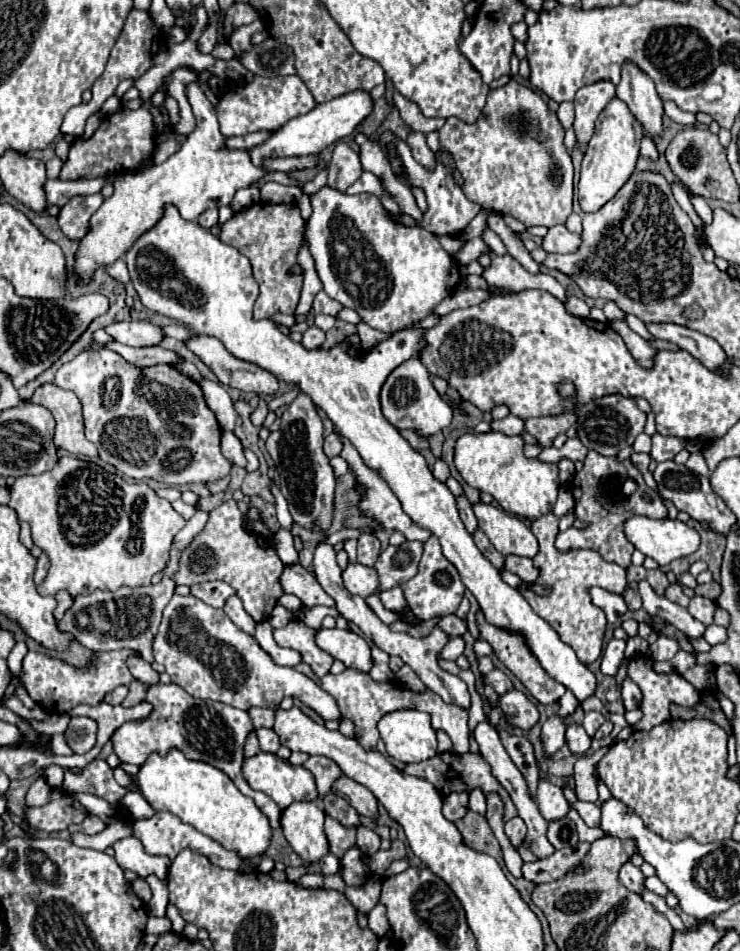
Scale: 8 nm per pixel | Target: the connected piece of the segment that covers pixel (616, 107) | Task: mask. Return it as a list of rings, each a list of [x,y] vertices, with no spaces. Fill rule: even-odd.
[[[612,99],[596,121],[596,131],[588,143],[588,149],[582,159],[580,181],[578,181],[578,203],[584,213],[596,213],[606,205],[618,189],[628,181],[630,173],[636,167],[638,149],[640,149],[642,129],[630,113],[628,105],[620,99]]]

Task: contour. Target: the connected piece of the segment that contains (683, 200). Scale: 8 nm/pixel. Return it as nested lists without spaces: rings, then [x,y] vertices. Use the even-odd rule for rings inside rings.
[[[676,179],[676,181],[670,183],[670,187],[672,187],[672,193],[674,193],[676,203],[688,213],[688,217],[692,219],[692,223],[694,223],[696,227],[702,227],[702,221],[700,221],[700,217],[696,215],[696,211],[694,211],[694,207],[692,207],[692,203],[690,203],[690,199],[688,199],[688,193],[686,193],[686,189],[682,187],[682,183]]]

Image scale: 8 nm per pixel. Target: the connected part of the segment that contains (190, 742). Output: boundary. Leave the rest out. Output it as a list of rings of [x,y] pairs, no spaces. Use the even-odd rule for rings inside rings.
[[[174,683],[152,685],[146,693],[146,701],[154,703],[156,709],[146,719],[124,723],[112,735],[114,753],[118,755],[120,761],[142,765],[150,753],[166,755],[170,749],[180,749],[180,751],[184,751],[186,757],[196,759],[196,761],[206,761],[206,763],[214,765],[216,769],[224,771],[234,781],[234,785],[244,795],[252,797],[254,803],[266,813],[271,827],[274,829],[280,827],[281,810],[278,805],[262,791],[254,791],[244,781],[242,771],[240,771],[242,759],[244,759],[244,739],[254,729],[246,711],[234,709],[230,705],[210,701],[210,699],[206,699],[206,701],[194,699],[180,685],[174,685]]]

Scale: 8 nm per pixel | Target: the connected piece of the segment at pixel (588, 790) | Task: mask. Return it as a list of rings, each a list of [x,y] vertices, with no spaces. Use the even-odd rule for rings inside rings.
[[[600,747],[592,755],[584,755],[574,765],[574,791],[580,801],[594,801],[598,795],[598,773],[596,767],[606,753],[606,747]]]

